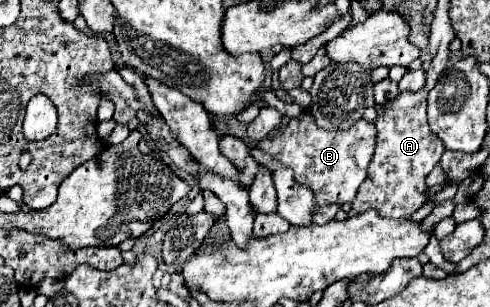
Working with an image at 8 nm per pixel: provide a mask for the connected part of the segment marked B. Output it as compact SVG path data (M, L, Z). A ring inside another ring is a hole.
M311 114L291 118L281 136L261 140L259 150L279 160L295 172L295 180L313 190L317 206L345 204L357 194L357 188L367 178L367 168L375 150L375 124L361 118L347 130L319 130Z

